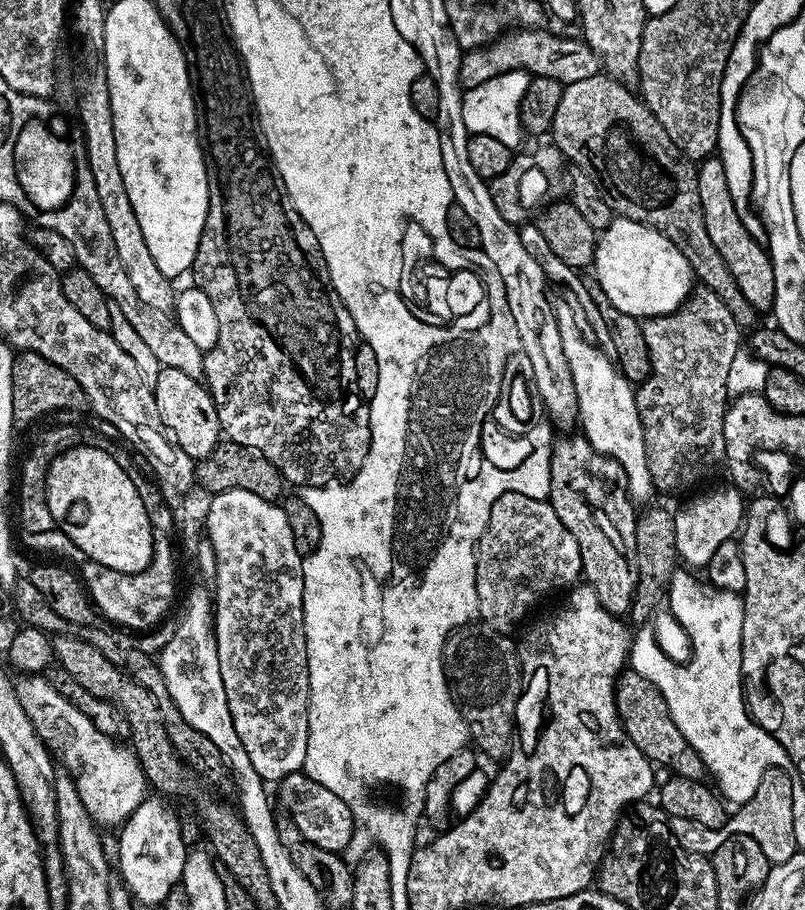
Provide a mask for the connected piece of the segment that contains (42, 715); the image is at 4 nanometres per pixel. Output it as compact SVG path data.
M25 675L14 685L18 702L22 704L22 710L26 710L26 718L30 718L34 730L58 760L60 755L63 771L71 776L78 798L82 798L82 806L86 806L86 814L90 814L92 821L101 829L123 825L146 799L144 771L136 753L127 743L116 744L120 742L98 730L98 726L94 726L78 706L58 694L43 675Z

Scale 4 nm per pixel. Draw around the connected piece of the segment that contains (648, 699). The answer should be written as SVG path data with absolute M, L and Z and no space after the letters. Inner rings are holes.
M625 670L616 678L616 713L620 716L620 725L625 734L638 746L644 757L653 765L665 764L675 775L704 780L706 769L702 758L686 742L682 730L674 722L670 710L666 706L666 698L642 674Z

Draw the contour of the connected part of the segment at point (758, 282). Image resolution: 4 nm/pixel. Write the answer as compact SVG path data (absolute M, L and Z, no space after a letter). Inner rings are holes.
M713 154L698 164L698 198L702 198L702 210L706 218L706 231L714 242L718 254L722 254L730 274L734 274L734 282L738 282L738 290L742 290L742 298L754 306L757 313L767 313L774 302L774 266L768 257L768 249L757 237L742 226L742 218L738 218L738 210L734 206L734 198L730 198L730 186L726 183L726 166L722 166L719 155Z

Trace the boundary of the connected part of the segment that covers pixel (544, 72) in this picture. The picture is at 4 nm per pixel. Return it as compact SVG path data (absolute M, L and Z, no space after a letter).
M521 27L510 36L506 34L480 48L465 51L460 58L460 87L467 90L474 86L482 86L482 82L490 82L490 78L498 78L498 74L507 72L526 72L533 77L554 78L561 84L582 82L586 78L601 75L600 55L583 39L571 40L568 36L555 36L546 32L543 27Z

